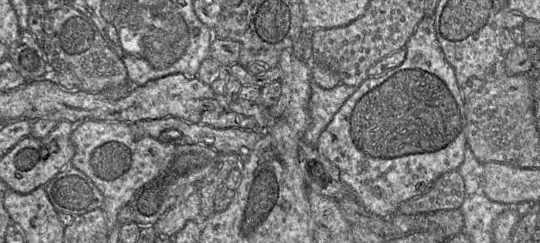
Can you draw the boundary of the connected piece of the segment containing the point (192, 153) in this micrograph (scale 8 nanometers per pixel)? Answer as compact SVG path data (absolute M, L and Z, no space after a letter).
M201 144L177 145L173 155L159 175L137 190L127 203L133 211L133 222L139 226L153 225L172 207L199 190L201 182L212 170L219 153Z

